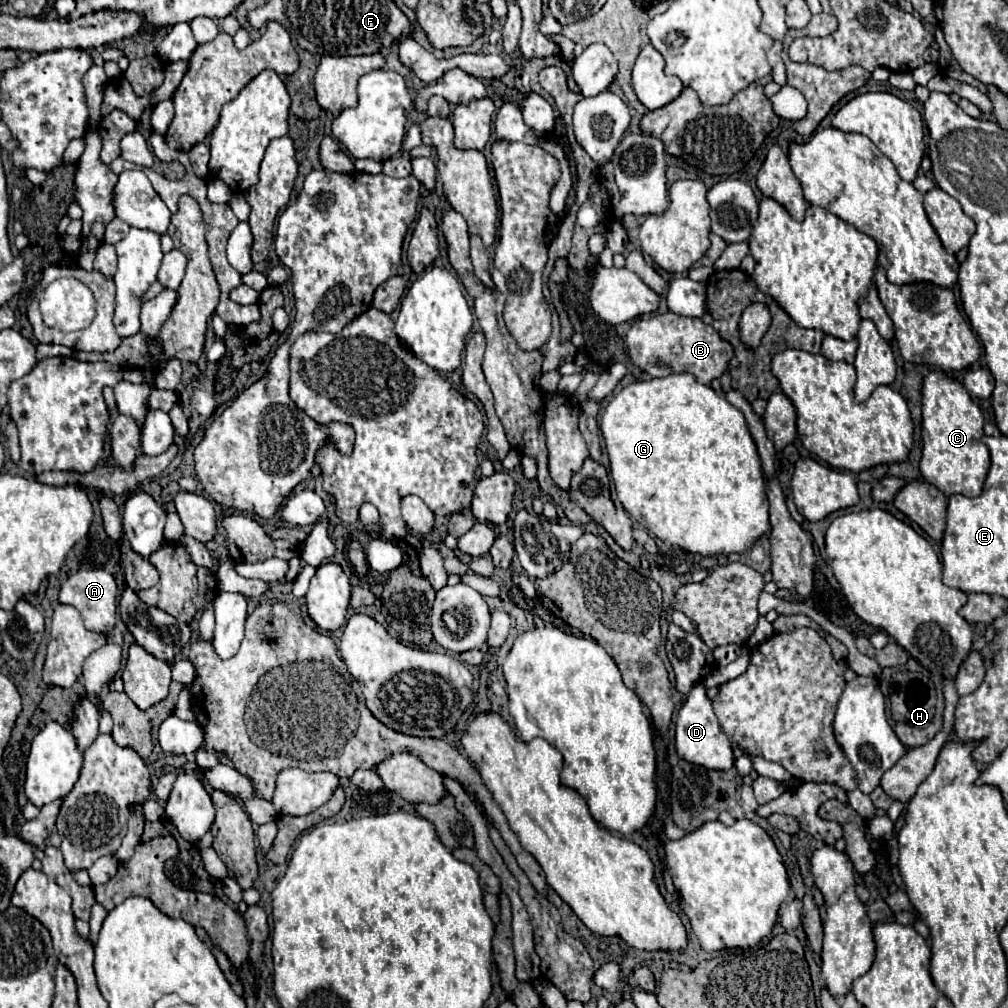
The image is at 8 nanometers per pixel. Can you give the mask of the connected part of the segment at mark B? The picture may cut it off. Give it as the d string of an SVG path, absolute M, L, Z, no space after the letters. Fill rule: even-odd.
M652 313L638 317L626 333L626 345L632 363L650 377L690 373L704 385L710 385L712 379L718 379L724 371L728 371L728 363L734 355L732 345L722 339L712 325L702 323L698 317L682 317L676 313ZM676 345L680 347L680 353L674 353Z

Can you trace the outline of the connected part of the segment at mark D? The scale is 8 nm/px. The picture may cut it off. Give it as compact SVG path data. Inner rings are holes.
M698 683L690 691L686 703L678 711L678 719L676 719L676 751L688 763L702 765L706 769L726 771L726 769L730 769L734 765L734 753L732 753L730 741L728 741L728 737L722 733L722 729L718 725L718 717L714 715L712 703L706 697L706 687L702 683Z

